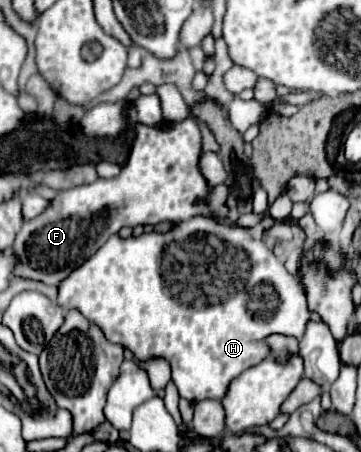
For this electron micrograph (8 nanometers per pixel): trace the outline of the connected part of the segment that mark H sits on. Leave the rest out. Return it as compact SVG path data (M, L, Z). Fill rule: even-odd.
M194 216L168 232L144 232L130 238L114 234L90 260L80 264L62 284L58 284L56 302L64 310L76 308L82 312L82 316L102 328L106 340L132 350L136 358L166 358L172 366L172 382L182 398L190 402L206 398L222 400L234 376L270 358L270 346L266 344L268 336L282 334L300 340L310 318L306 294L298 278L274 256L262 232L264 228L260 224L254 228L230 228L212 218Z

